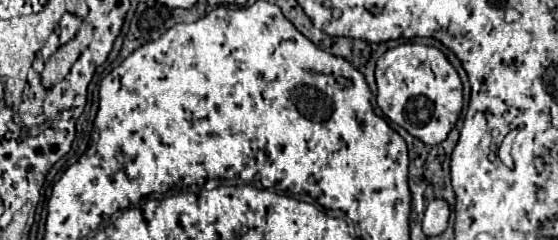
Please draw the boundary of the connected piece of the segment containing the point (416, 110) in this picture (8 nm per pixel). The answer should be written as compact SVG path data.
M403 43L385 51L377 61L375 79L377 105L385 117L425 145L437 145L447 139L463 109L463 87L457 71L437 47Z

